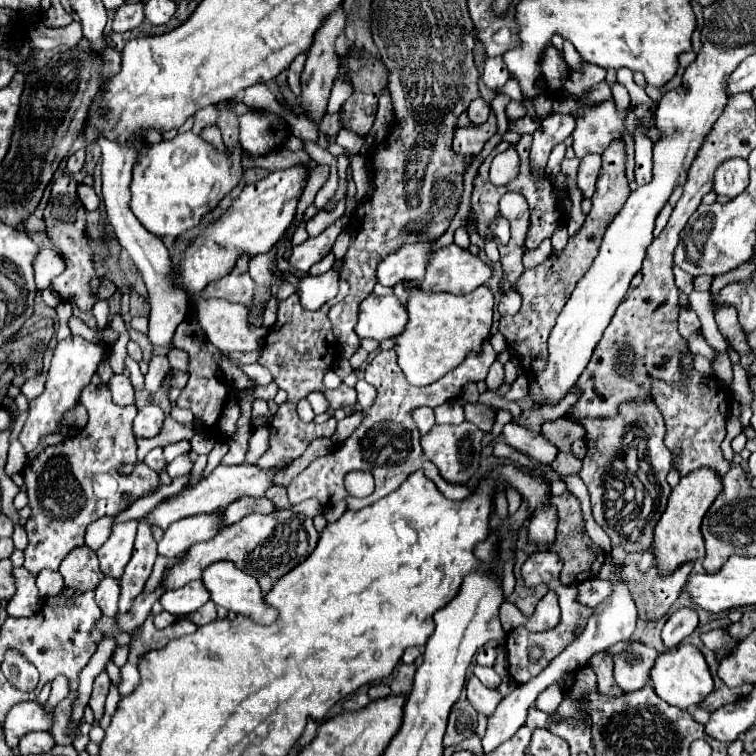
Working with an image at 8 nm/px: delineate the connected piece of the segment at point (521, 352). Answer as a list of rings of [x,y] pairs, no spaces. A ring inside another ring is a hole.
[[[614,141],[604,153],[602,153],[602,169],[596,183],[596,193],[592,197],[592,211],[586,215],[584,225],[568,239],[568,245],[562,251],[552,251],[548,265],[538,265],[532,271],[524,271],[518,279],[516,289],[522,293],[522,307],[514,317],[502,317],[500,319],[500,333],[510,341],[510,347],[518,353],[520,365],[528,377],[534,377],[546,367],[546,341],[550,335],[550,329],[554,327],[554,321],[568,301],[570,293],[574,291],[574,285],[580,281],[580,277],[590,269],[598,245],[602,241],[602,233],[606,231],[606,225],[616,217],[616,213],[626,203],[626,197],[630,195],[628,179],[626,179],[626,145],[624,141]]]

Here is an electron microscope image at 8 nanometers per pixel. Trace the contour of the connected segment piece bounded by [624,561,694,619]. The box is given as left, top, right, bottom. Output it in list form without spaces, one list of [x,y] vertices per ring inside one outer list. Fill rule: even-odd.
[[[636,563],[624,567],[624,577],[628,589],[638,605],[640,617],[644,619],[658,619],[662,617],[672,603],[680,597],[682,587],[688,581],[694,563],[682,563],[680,569],[674,569],[670,575],[660,575],[658,567],[652,565],[648,571],[640,573]]]

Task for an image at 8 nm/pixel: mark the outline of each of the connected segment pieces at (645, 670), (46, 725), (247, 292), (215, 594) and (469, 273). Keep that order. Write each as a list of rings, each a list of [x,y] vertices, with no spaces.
[[[634,643],[634,647],[618,653],[614,657],[614,679],[624,691],[638,691],[648,683],[650,669],[654,667],[654,661],[658,657],[658,651],[644,643]]]
[[[20,701],[16,703],[4,721],[4,735],[10,749],[14,749],[22,735],[30,731],[50,731],[54,723],[54,709],[46,709],[46,705],[38,701]]]
[[[238,257],[234,269],[222,281],[212,281],[202,293],[188,293],[188,297],[192,303],[196,297],[220,297],[250,307],[254,301],[254,279],[248,275],[248,257]]]
[[[218,561],[218,563],[208,565],[204,569],[202,581],[204,581],[206,589],[210,591],[212,601],[216,605],[222,605],[228,611],[246,615],[246,617],[250,617],[250,619],[254,619],[254,621],[258,621],[262,625],[272,625],[278,619],[278,611],[272,609],[272,605],[266,605],[266,599],[264,599],[264,593],[260,589],[258,581],[252,575],[242,573],[238,567],[230,565],[230,561]]]
[[[452,243],[432,253],[420,287],[428,291],[448,291],[460,295],[488,283],[492,275],[492,265],[484,263],[478,255],[472,255],[468,249]]]

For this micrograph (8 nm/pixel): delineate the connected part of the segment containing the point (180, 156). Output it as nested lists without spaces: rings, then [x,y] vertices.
[[[178,133],[170,141],[152,145],[150,153],[134,165],[130,183],[130,209],[150,233],[178,237],[184,231],[196,227],[202,215],[216,207],[216,203],[222,199],[222,191],[226,195],[230,189],[234,189],[240,177],[242,167],[238,149],[230,151],[228,159],[200,137],[192,133]]]

